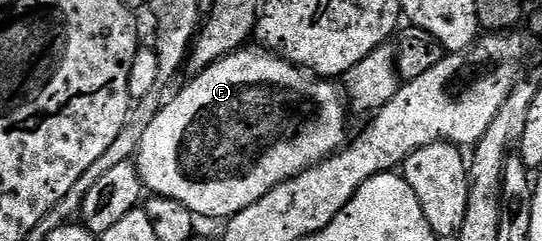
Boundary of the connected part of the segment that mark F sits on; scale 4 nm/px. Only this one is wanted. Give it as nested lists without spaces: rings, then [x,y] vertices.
[[[250,47],[217,60],[190,78],[194,80],[188,81],[179,92],[177,89],[164,110],[152,118],[152,126],[148,126],[138,147],[138,177],[145,191],[184,202],[198,218],[207,216],[210,220],[225,221],[264,198],[280,182],[316,166],[348,143],[348,100],[333,79],[319,78],[269,50]]]

